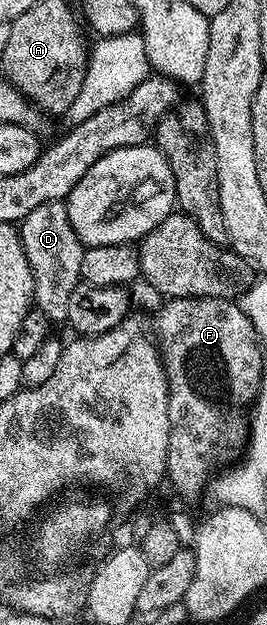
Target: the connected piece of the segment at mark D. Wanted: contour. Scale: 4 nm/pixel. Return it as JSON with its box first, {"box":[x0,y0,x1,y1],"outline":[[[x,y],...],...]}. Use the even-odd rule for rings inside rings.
{"box":[17,200,85,323],"outline":[[[62,200],[45,202],[45,206],[29,210],[17,231],[23,253],[29,262],[29,270],[33,270],[33,300],[38,311],[43,312],[54,323],[66,321],[69,298],[75,287],[81,283],[81,258],[85,251],[84,244],[77,238],[69,222],[66,203]]]}

